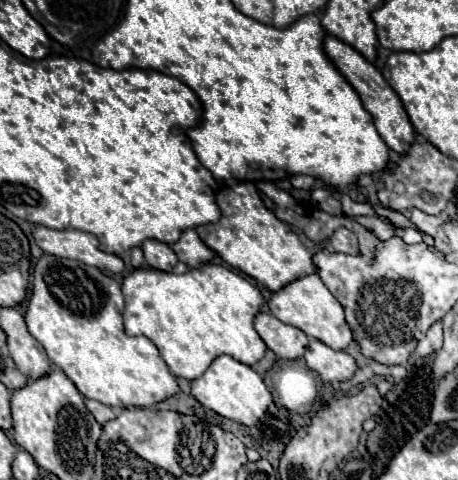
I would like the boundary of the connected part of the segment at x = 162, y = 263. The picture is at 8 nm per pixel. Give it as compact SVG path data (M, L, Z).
M146 240L142 244L142 250L144 250L144 258L146 262L152 266L152 268L158 268L158 270L172 270L178 262L176 254L172 252L172 248L168 244L162 244L162 242L156 242L156 240Z

